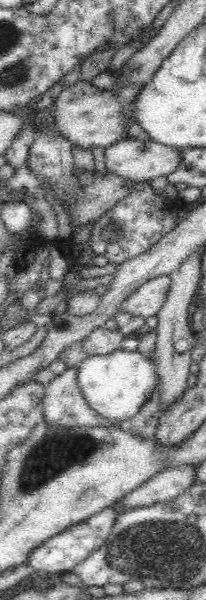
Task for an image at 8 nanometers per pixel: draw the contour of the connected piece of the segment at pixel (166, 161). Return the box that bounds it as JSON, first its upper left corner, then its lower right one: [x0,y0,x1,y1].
[104,139,180,183]

